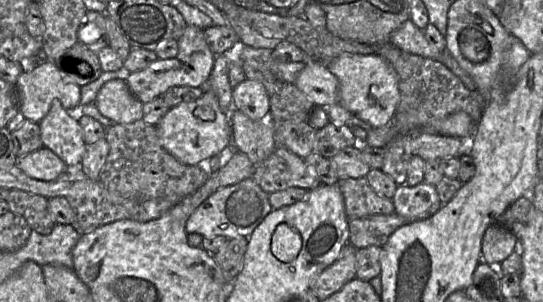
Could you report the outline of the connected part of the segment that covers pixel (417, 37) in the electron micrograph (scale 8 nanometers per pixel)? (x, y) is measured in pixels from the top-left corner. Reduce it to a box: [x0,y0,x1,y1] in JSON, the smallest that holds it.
[389,19,445,65]

